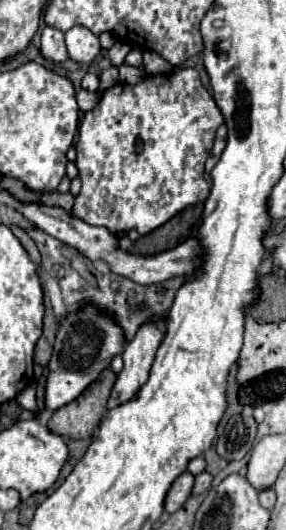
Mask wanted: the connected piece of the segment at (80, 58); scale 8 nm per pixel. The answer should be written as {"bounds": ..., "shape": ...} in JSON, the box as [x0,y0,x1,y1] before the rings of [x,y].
{"bounds":[66,26,102,64],"shape":[[[74,26],[66,32],[66,50],[68,50],[70,60],[78,64],[88,64],[98,56],[102,48],[100,48],[98,38],[88,28]]]}

